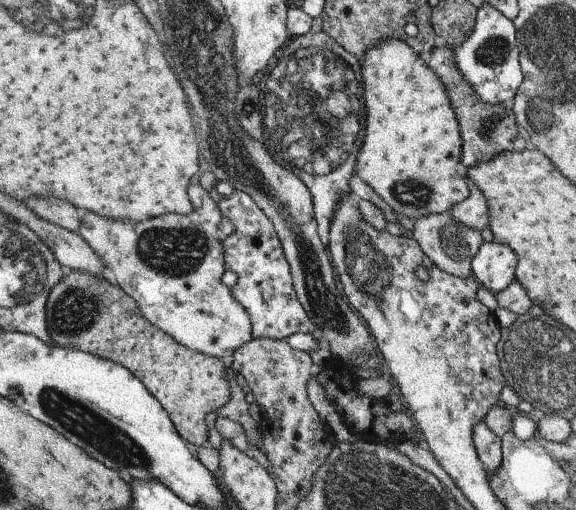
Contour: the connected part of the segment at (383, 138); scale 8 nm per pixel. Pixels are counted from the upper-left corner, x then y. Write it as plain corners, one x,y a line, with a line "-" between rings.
387,38
380,44
373,44
364,53
361,59
362,78
364,83
365,104
364,104
364,140
362,141
362,148
354,167
355,174
357,174
366,184
369,184
379,197
386,201
387,205
393,211
398,211
409,217
409,219
416,219
416,217
428,216
431,214
443,213
444,211
451,211
452,207
459,202
462,202
470,195
470,187
466,178
460,177
457,174
457,163
460,162
462,154
462,137
460,134
460,125
457,121
455,112
453,111
450,99
448,98
443,82
436,76
436,73
427,65
424,56
418,54
409,44
397,38

